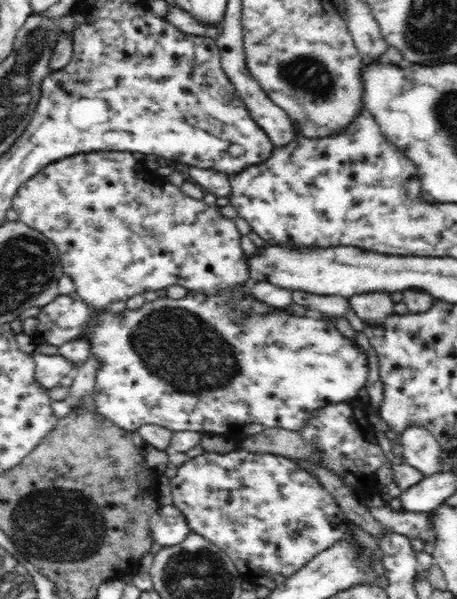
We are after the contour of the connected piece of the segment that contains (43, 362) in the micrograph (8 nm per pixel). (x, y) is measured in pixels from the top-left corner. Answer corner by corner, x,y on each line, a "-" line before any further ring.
36,349
32,356
36,365
34,379
47,389
60,386
60,380
70,376
76,367
62,355
44,355

